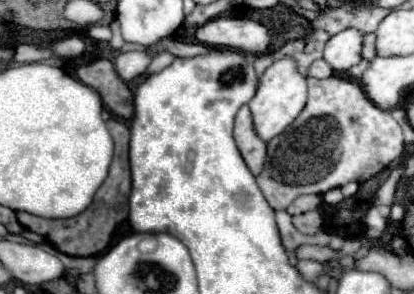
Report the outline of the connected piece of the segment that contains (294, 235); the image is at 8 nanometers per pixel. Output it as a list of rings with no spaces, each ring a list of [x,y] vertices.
[[[283,210],[277,212],[277,226],[279,226],[279,234],[281,234],[283,248],[287,252],[293,252],[297,246],[311,244],[315,240],[315,236],[305,236],[305,234],[297,232],[295,226],[291,224],[291,216],[287,212],[283,212]]]

